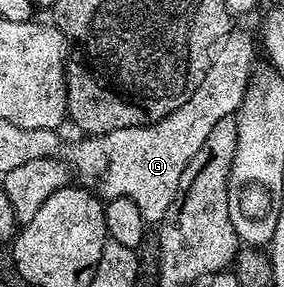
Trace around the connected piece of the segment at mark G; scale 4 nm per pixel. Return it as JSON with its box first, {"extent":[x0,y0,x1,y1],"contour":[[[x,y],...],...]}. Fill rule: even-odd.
{"extent":[70,28,258,224],"contour":[[[233,28],[224,37],[224,41],[216,47],[212,55],[212,63],[198,88],[194,88],[194,96],[182,104],[174,112],[170,112],[162,120],[152,122],[149,126],[135,126],[134,128],[118,128],[109,134],[97,134],[95,136],[81,137],[81,142],[76,142],[72,146],[72,162],[70,170],[75,181],[86,190],[91,190],[93,194],[101,199],[109,198],[129,198],[138,204],[138,212],[142,212],[145,223],[159,224],[164,221],[166,212],[170,204],[174,204],[174,196],[180,187],[182,172],[186,172],[186,164],[194,160],[194,152],[202,148],[202,143],[206,136],[218,124],[218,120],[230,118],[239,110],[244,93],[248,91],[250,77],[253,75],[252,61],[258,54],[258,46],[252,43],[252,38],[246,31],[240,28]]]}

